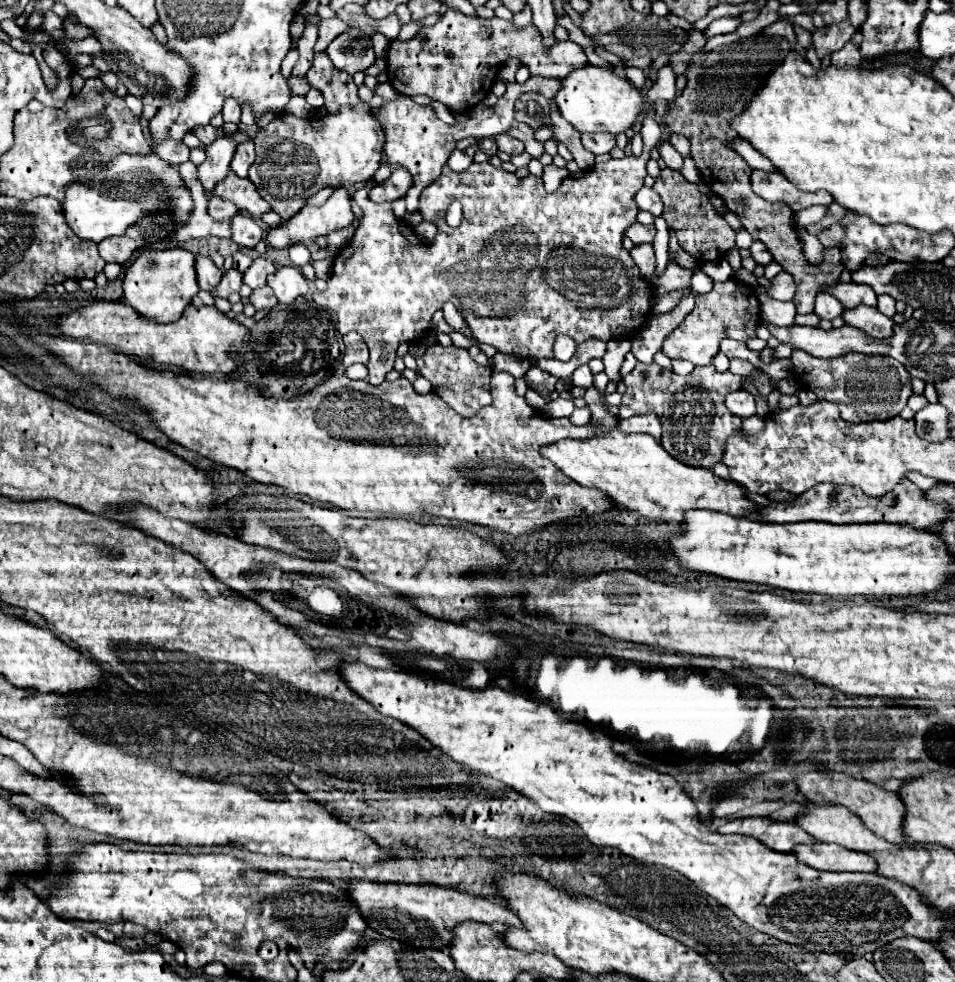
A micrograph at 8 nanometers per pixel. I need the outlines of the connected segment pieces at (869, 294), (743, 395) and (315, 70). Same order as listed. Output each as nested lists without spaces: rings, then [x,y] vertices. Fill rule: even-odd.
[[[837,282],[837,284],[831,284],[829,288],[821,288],[821,290],[839,298],[845,308],[857,308],[859,304],[877,306],[877,294],[873,292],[873,288],[869,288],[865,284]]]
[[[737,390],[737,392],[729,392],[729,396],[725,396],[725,406],[739,418],[749,418],[755,416],[755,400],[753,394],[745,392],[745,390]]]
[[[319,52],[313,60],[313,66],[307,72],[307,82],[317,88],[325,98],[325,108],[329,114],[337,112],[345,104],[359,104],[361,98],[357,94],[357,86],[353,78],[345,72],[335,70],[329,56]]]

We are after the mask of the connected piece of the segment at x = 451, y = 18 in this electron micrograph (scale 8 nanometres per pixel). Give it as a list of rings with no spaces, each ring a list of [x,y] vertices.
[[[449,8],[437,24],[421,28],[411,40],[391,40],[387,52],[387,76],[389,84],[399,94],[425,94],[431,100],[445,104],[449,112],[465,114],[477,106],[489,90],[481,80],[495,80],[495,74],[507,56],[517,56],[529,68],[531,76],[539,74],[545,78],[561,78],[571,70],[589,64],[583,48],[571,40],[547,48],[541,32],[533,24],[515,28],[507,20],[469,18]]]

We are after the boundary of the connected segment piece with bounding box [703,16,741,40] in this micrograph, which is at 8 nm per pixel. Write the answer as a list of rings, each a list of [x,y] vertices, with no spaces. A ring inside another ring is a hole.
[[[725,16],[725,18],[717,18],[709,24],[709,28],[703,30],[703,36],[709,40],[717,34],[727,34],[727,32],[735,32],[737,26],[741,24],[741,16]]]

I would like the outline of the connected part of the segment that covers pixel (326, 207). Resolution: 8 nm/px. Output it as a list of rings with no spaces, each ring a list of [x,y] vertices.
[[[337,188],[323,206],[307,204],[293,220],[285,220],[267,232],[267,246],[289,248],[297,242],[309,242],[319,236],[327,236],[333,230],[349,226],[353,222],[351,202],[345,188]]]

